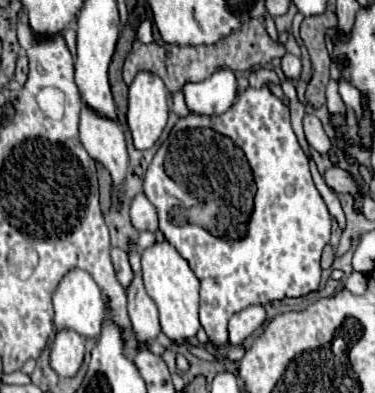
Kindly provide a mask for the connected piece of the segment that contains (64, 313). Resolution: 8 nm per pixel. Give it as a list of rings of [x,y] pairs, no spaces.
[[[70,270],[62,282],[58,284],[54,296],[54,326],[56,330],[74,330],[84,338],[98,338],[102,324],[106,320],[106,304],[102,300],[102,292],[98,288],[98,284],[92,280],[92,276],[84,270]]]

